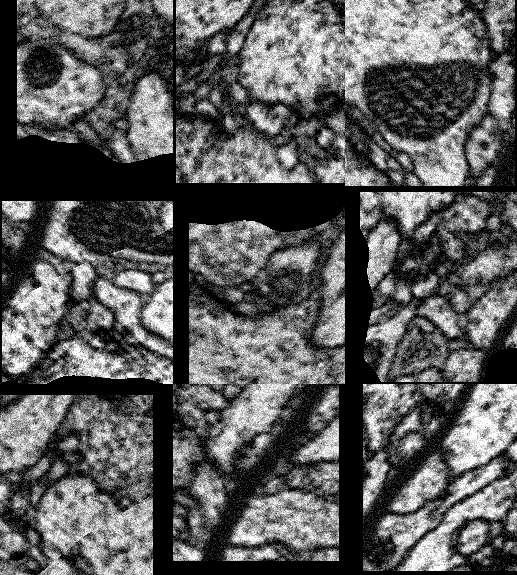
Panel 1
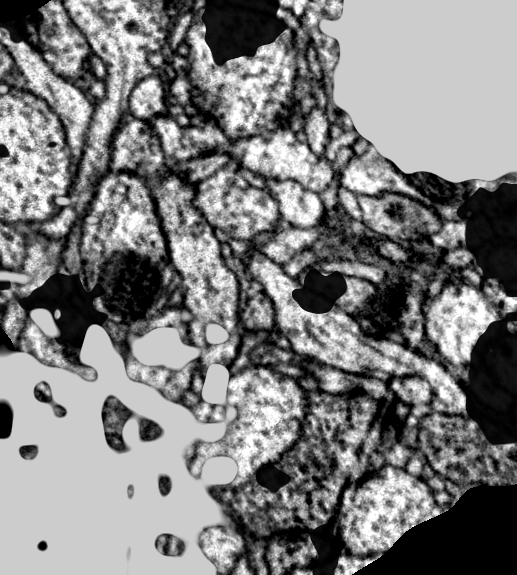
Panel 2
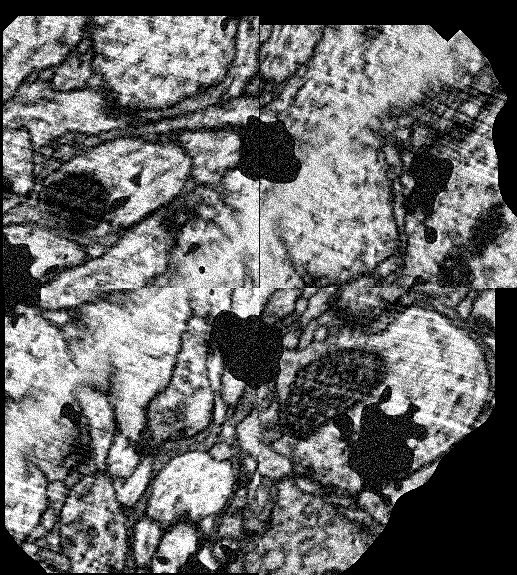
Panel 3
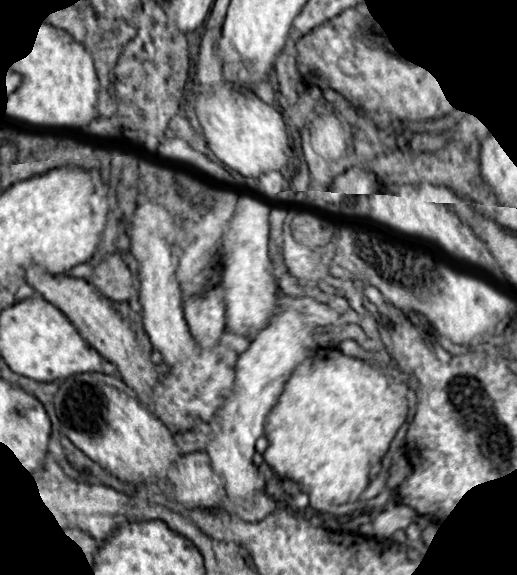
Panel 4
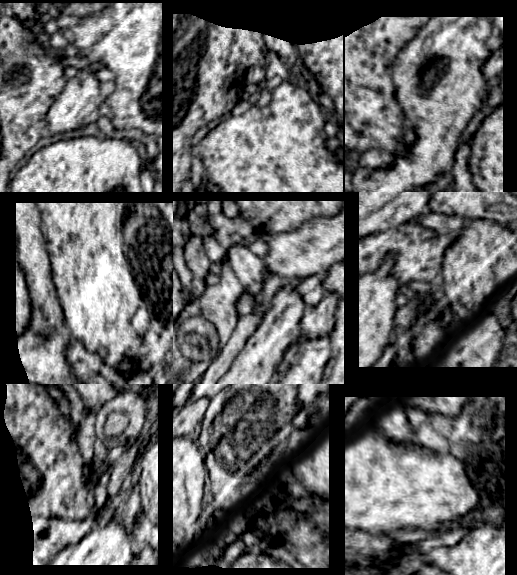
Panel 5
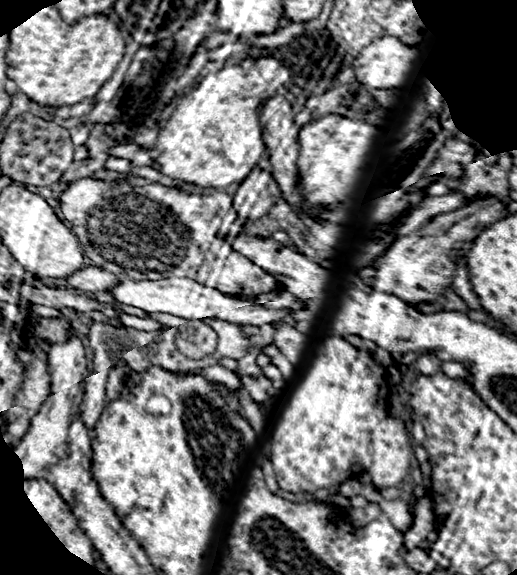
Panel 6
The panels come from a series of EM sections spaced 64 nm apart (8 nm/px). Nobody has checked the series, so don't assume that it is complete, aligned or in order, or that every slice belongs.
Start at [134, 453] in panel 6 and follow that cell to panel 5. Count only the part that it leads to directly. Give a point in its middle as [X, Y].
[107, 230]

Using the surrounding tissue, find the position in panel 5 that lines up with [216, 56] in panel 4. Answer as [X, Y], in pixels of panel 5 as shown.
[149, 554]

